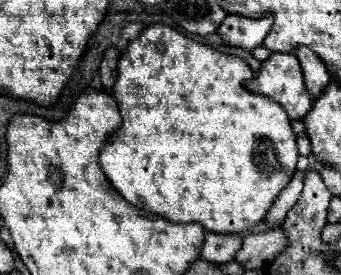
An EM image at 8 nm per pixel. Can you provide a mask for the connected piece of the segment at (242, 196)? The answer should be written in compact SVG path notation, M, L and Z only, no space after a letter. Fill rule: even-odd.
M150 24L146 26L136 40L130 40L126 50L120 54L118 60L118 80L112 88L112 94L118 102L120 114L122 114L122 124L118 130L104 142L100 150L100 166L110 180L110 184L134 206L160 214L162 218L168 218L172 222L200 222L206 230L216 232L216 234L230 234L230 232L240 232L256 226L276 200L276 196L284 190L284 186L292 180L296 172L296 160L298 160L298 148L296 148L296 134L292 130L290 118L286 116L284 108L260 94L252 94L244 88L244 82L254 78L252 68L248 66L246 60L238 56L230 56L224 52L218 52L206 44L200 44L192 40L190 36L166 26L166 24Z

